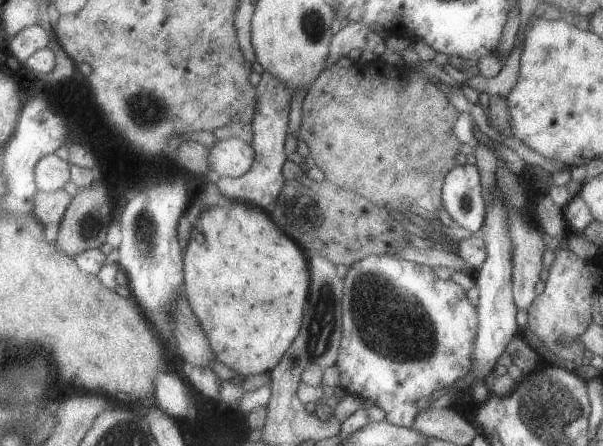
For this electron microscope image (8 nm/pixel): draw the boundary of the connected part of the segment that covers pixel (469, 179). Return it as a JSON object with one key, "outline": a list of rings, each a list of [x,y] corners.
{"outline":[[[473,165],[456,166],[447,175],[442,199],[454,223],[473,234],[480,234],[486,223],[486,200],[482,173]]]}

